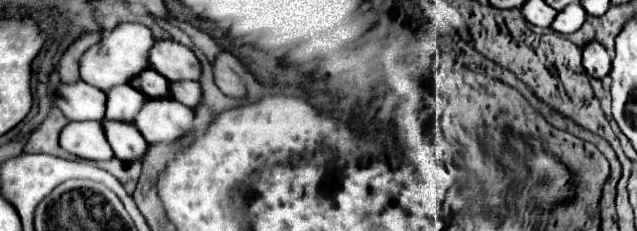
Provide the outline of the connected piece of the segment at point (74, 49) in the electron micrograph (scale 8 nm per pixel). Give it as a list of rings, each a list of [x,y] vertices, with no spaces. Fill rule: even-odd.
[[[100,32],[82,34],[76,42],[72,42],[66,48],[66,52],[60,58],[60,68],[58,68],[62,82],[76,82],[76,80],[80,80],[78,60],[80,60],[80,56],[82,56],[84,50],[88,50],[90,46],[94,46],[94,42],[98,42],[98,38],[100,38]]]

